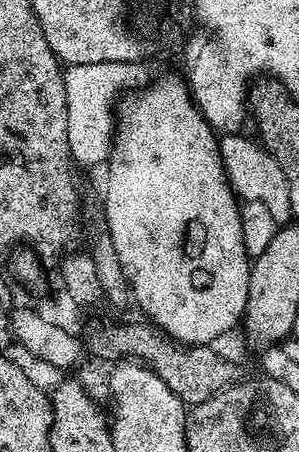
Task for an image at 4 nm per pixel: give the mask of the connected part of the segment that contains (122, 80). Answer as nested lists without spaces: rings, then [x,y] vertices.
[[[115,62],[71,64],[64,69],[67,90],[67,142],[74,165],[82,164],[85,168],[93,168],[96,164],[104,165],[108,161],[115,135],[115,105],[122,94],[142,87],[143,81],[137,70],[137,64]]]

